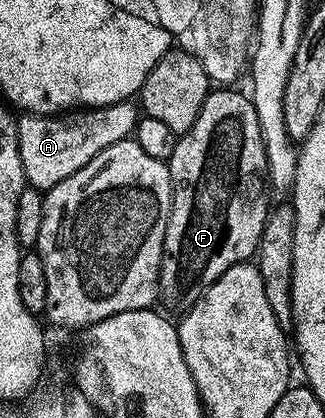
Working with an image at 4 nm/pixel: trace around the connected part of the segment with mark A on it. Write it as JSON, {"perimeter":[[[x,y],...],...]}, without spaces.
{"perimeter":[[[131,100],[108,106],[79,108],[58,116],[24,113],[18,119],[17,128],[17,148],[24,183],[40,192],[51,190],[61,184],[61,180],[73,176],[73,172],[85,168],[97,152],[105,152],[105,148],[113,144],[128,141],[134,135],[140,117],[140,107]]]}

